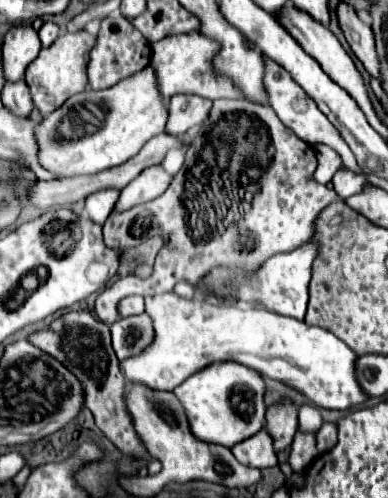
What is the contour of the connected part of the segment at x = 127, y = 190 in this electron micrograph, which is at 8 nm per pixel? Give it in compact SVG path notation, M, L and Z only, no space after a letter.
M151 166L151 168L143 170L135 180L131 180L123 188L123 192L115 204L115 210L125 212L133 206L151 202L153 198L157 198L159 194L163 194L167 190L169 182L171 182L171 176L163 170L163 166Z

